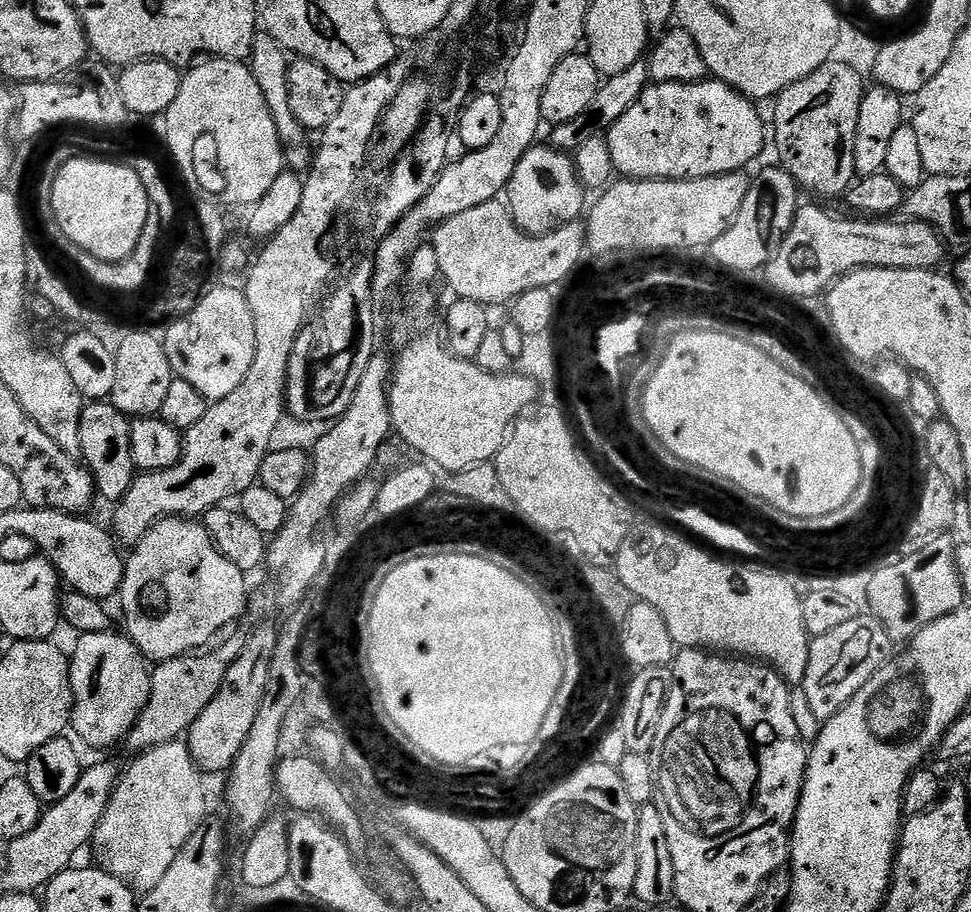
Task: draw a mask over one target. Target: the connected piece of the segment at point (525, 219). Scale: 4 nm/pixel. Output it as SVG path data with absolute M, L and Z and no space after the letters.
M532 147L522 162L518 162L506 189L506 203L514 222L523 232L529 232L532 236L545 236L563 224L579 221L585 211L586 189L580 182L573 157L559 148L540 147Z

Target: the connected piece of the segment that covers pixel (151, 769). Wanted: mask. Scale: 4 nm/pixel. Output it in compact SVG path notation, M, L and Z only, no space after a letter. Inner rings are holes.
M187 743L163 744L139 753L133 760L136 761L126 768L117 782L110 806L106 806L106 814L102 814L94 844L100 847L101 854L108 859L107 871L124 881L129 888L143 894L162 882L166 870L170 870L174 858L178 858L178 850L182 850L197 828L205 823L204 811L208 808L208 800L204 797L205 777L197 768Z

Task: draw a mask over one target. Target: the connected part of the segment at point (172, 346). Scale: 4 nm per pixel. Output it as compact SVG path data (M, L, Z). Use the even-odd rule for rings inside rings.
M239 287L205 291L193 308L173 320L162 332L173 373L210 402L238 390L254 362L254 314L250 314L243 291Z

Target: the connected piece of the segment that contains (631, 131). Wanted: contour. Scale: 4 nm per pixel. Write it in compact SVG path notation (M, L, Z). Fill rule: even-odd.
M715 78L696 80L693 84L649 83L630 110L607 129L610 158L621 177L633 180L697 180L747 169L747 164L761 154L764 136L766 140L766 124L756 108L747 96Z

